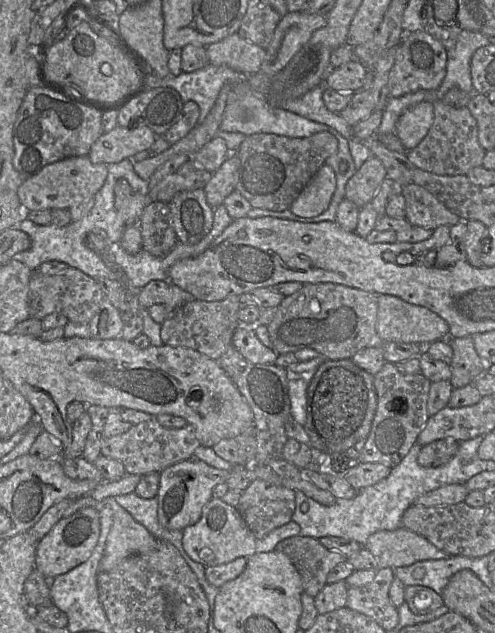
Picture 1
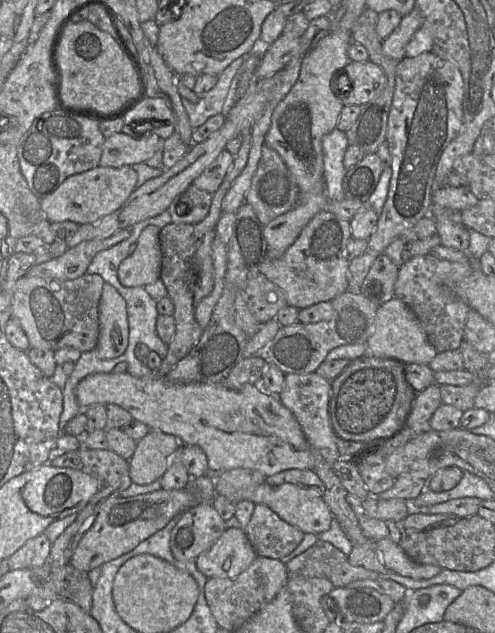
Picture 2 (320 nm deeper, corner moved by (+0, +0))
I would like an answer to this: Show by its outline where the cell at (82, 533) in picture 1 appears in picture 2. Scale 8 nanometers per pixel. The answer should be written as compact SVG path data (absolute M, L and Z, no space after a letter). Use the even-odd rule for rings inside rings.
M198 477L192 486L190 490L161 489L128 498L108 500L100 509L91 527L78 542L69 564L84 572L101 567L104 563L133 550L142 541L164 528L175 516L203 503L212 504L218 495L213 477Z

